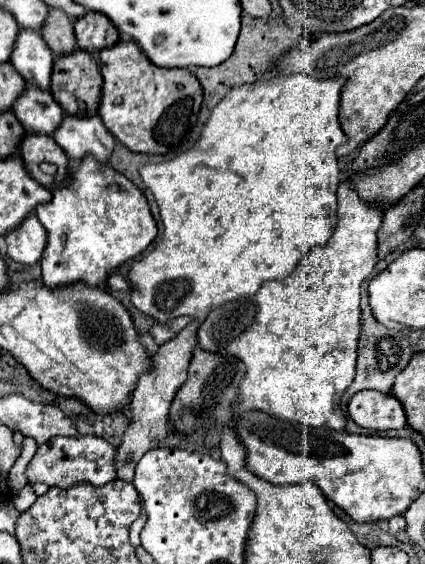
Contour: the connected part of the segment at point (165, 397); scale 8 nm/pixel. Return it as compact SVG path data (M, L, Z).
M190 322L188 328L184 328L184 332L178 332L172 340L168 340L168 344L162 344L160 350L152 356L154 370L150 374L140 376L138 388L134 392L134 400L130 404L132 424L126 430L126 434L122 438L122 444L118 448L116 468L118 468L118 480L122 480L122 482L132 482L134 480L134 468L136 468L138 460L150 448L156 448L158 442L164 440L168 436L168 432L170 432L170 428L168 428L168 410L170 410L170 404L172 404L172 398L174 398L176 390L186 380L188 360L192 356L192 348L196 346L196 328L198 328L198 322Z

